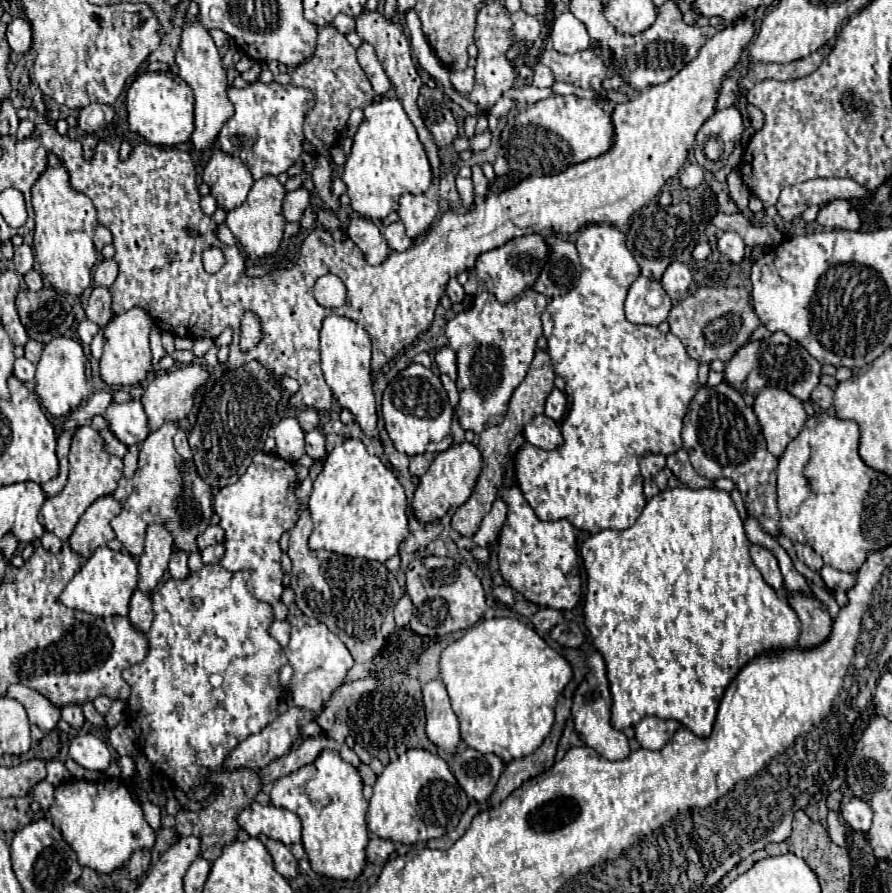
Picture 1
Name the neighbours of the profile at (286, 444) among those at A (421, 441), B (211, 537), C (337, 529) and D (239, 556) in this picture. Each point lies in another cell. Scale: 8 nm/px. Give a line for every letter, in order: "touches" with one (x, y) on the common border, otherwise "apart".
A: apart
B: apart
C: apart
D: touches (283, 459)

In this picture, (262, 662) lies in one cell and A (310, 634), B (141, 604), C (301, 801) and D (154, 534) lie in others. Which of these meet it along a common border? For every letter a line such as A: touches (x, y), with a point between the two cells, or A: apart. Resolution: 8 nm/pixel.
A: touches (285, 655)
B: touches (153, 614)
C: apart
D: touches (158, 585)

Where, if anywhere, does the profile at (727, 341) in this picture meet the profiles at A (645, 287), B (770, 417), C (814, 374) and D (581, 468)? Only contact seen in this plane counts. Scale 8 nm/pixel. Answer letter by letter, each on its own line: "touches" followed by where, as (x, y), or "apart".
A: touches (669, 310)
B: apart
C: touches (737, 350)
D: touches (684, 346)

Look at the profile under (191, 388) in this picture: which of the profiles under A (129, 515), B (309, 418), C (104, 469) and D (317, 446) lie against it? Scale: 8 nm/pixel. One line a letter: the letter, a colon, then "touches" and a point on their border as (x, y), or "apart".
A: touches (164, 423)
B: apart
C: apart
D: apart

